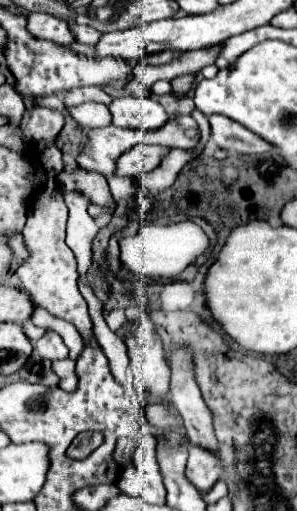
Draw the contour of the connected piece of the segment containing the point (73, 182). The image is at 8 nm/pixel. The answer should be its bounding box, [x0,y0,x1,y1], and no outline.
[57,170,115,210]

